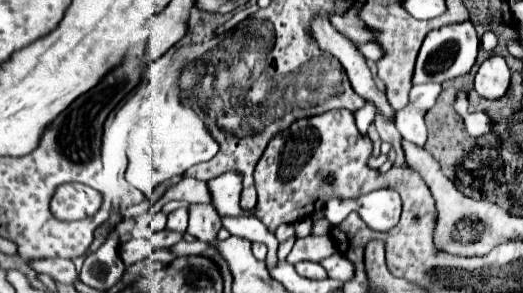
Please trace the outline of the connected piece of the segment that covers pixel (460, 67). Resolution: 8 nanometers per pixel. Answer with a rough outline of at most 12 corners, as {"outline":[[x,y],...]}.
{"outline":[[469,21],[431,31],[413,85],[443,83],[475,65]]}

